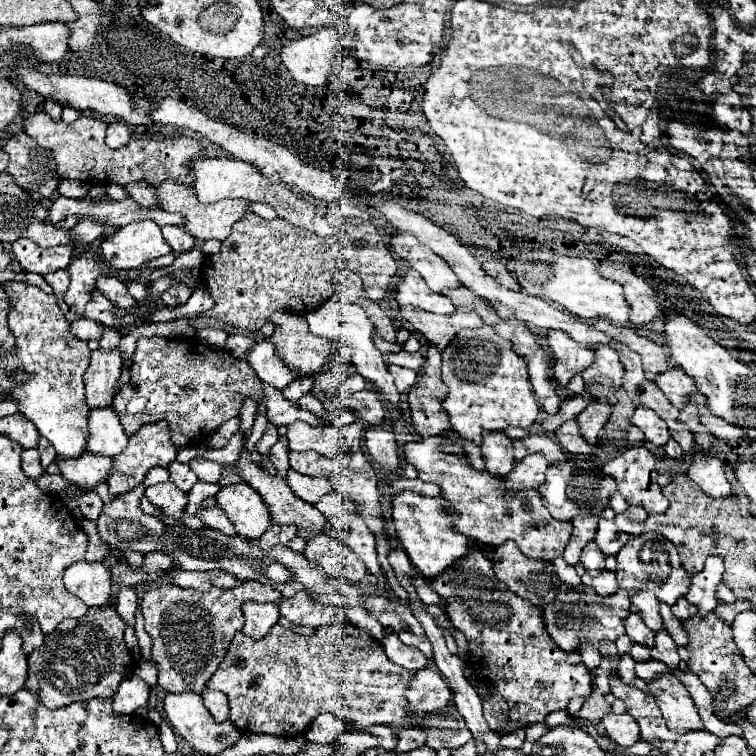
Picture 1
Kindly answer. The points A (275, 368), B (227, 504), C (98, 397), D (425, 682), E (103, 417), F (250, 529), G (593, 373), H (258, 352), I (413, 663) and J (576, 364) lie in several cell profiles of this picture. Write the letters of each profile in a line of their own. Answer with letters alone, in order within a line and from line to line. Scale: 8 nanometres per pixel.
A H
B F
C
D
E
G
I
J

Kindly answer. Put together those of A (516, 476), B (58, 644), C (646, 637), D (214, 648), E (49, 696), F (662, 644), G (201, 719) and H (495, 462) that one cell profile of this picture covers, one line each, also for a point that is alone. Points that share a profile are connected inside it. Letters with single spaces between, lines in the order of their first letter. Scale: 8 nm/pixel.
A
B E
C
D
F
G
H

